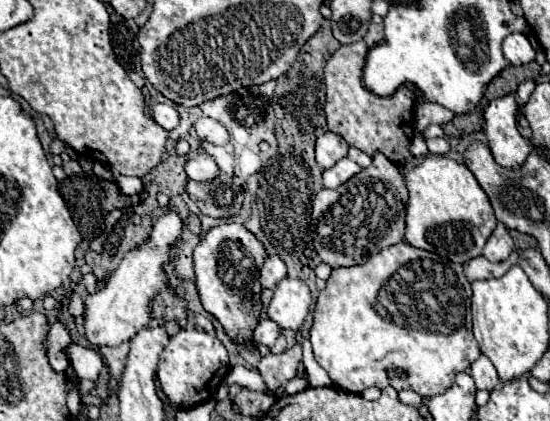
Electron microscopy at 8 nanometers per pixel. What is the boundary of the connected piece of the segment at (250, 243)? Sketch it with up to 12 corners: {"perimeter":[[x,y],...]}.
{"perimeter":[[239,223],[193,251],[201,303],[235,343],[263,311],[267,253]]}

